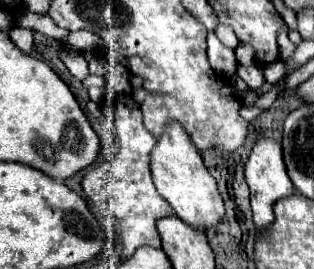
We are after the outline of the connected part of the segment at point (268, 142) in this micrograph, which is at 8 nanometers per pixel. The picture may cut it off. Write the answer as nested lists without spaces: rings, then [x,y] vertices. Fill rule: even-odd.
[[[272,138],[256,140],[256,144],[252,146],[252,152],[248,156],[244,174],[246,174],[246,184],[250,186],[250,202],[252,202],[252,212],[254,212],[254,224],[256,224],[256,228],[266,228],[274,222],[274,212],[272,212],[274,202],[294,194],[294,186],[286,174],[286,166],[282,160],[280,144]]]

